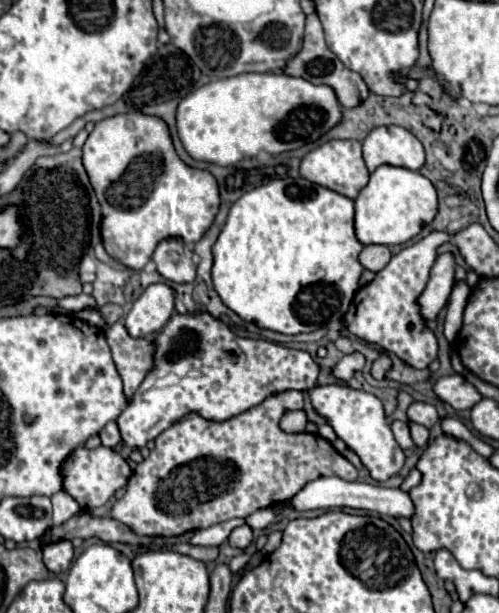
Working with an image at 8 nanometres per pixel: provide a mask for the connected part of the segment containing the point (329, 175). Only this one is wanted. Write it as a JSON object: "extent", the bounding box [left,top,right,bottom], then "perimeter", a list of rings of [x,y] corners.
{"extent":[300,141,370,199],"perimeter":[[[328,141],[318,149],[304,155],[300,165],[300,175],[316,185],[332,189],[348,199],[356,199],[358,193],[368,185],[370,173],[362,159],[362,143],[360,141]]]}

